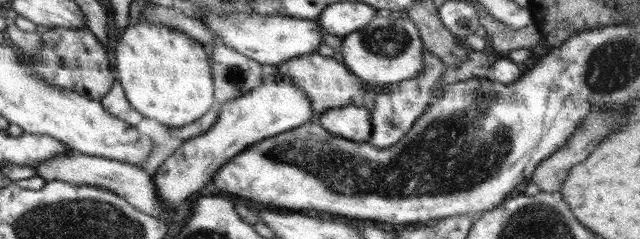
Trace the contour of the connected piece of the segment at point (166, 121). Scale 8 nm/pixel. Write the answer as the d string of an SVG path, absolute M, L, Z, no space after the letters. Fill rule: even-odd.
M141 17L136 23L130 22L130 24L125 27L123 33L119 36L119 39L116 41L116 45L114 45L114 54L116 59L116 76L119 81L120 86L124 89L126 93L126 98L130 101L133 109L137 110L138 113L141 113L144 119L153 119L162 125L167 127L183 127L183 125L189 125L189 123L193 123L193 121L197 121L199 117L203 117L209 109L211 109L214 99L214 85L213 85L213 76L212 69L210 66L210 59L207 57L207 53L205 53L204 46L197 40L194 40L191 36L180 32L179 30L174 30L170 27L165 27L164 25L155 25L155 23L146 20Z

